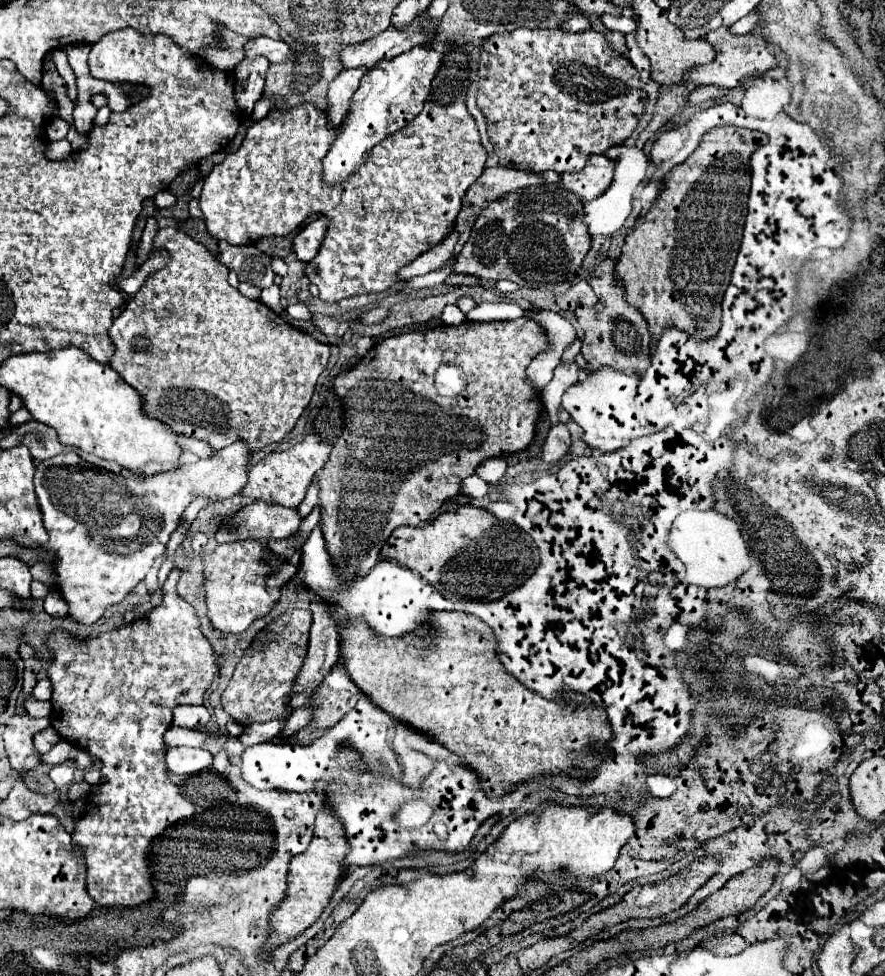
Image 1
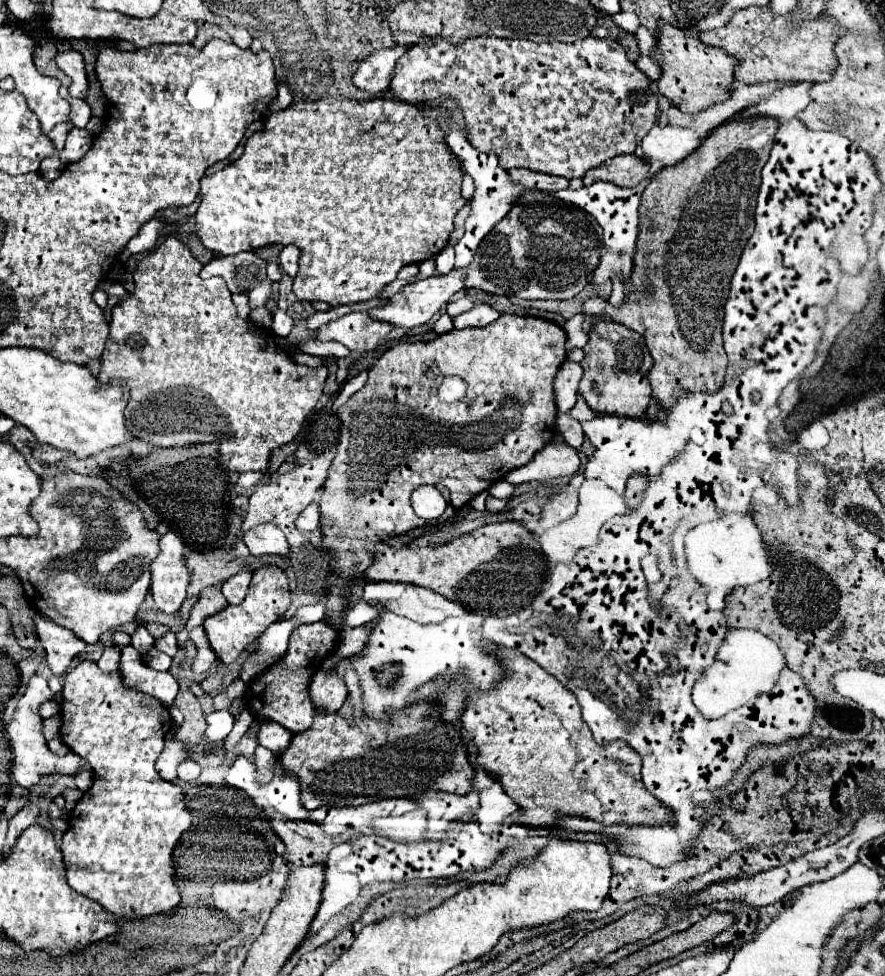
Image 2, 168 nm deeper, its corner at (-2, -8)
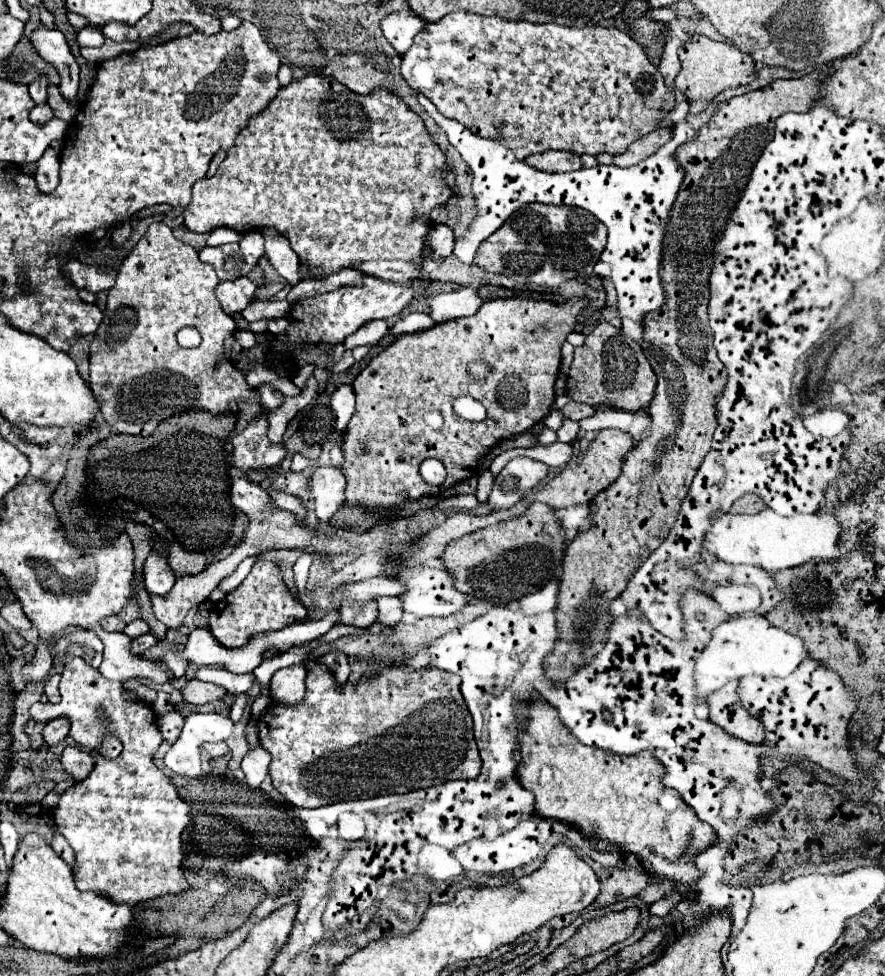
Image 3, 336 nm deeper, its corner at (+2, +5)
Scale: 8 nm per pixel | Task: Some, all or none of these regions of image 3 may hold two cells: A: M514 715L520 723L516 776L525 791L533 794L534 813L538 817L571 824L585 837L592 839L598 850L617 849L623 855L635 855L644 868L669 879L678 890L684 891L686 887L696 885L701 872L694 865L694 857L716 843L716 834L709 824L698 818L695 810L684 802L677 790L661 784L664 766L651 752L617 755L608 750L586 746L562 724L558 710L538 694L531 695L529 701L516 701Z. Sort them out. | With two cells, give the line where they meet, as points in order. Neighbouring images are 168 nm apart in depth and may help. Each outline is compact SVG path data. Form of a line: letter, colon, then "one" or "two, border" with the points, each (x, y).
A: one

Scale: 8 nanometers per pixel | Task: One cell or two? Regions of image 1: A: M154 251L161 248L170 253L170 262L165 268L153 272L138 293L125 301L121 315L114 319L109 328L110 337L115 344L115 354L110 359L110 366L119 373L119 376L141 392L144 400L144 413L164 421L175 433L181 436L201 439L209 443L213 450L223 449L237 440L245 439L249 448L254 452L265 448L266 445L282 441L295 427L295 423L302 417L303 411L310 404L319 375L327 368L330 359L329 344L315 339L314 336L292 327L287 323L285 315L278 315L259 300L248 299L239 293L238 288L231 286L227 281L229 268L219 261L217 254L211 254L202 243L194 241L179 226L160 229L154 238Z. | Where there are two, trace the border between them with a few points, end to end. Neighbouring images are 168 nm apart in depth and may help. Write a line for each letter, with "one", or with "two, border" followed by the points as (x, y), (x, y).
A: one

